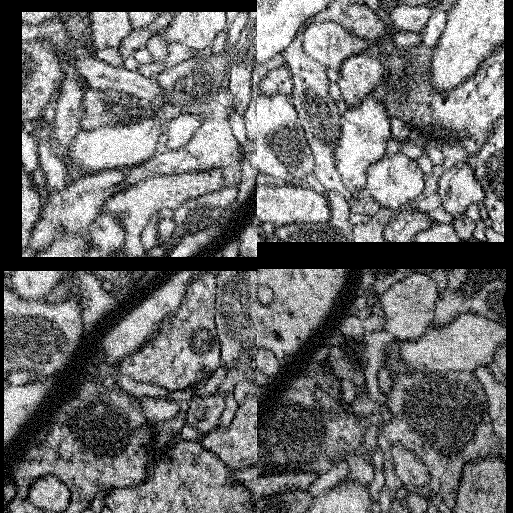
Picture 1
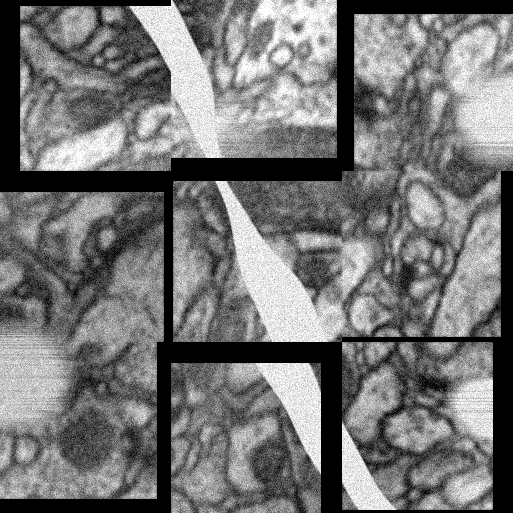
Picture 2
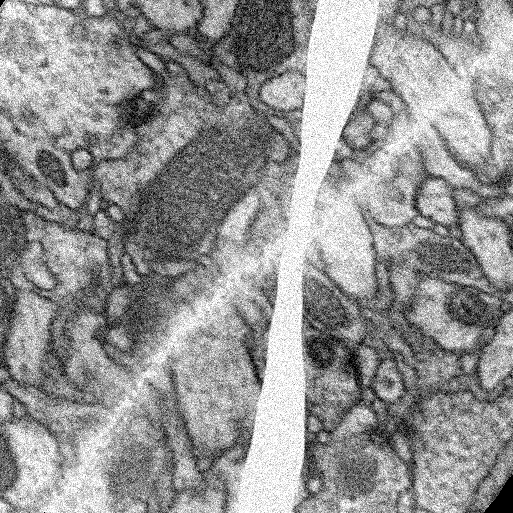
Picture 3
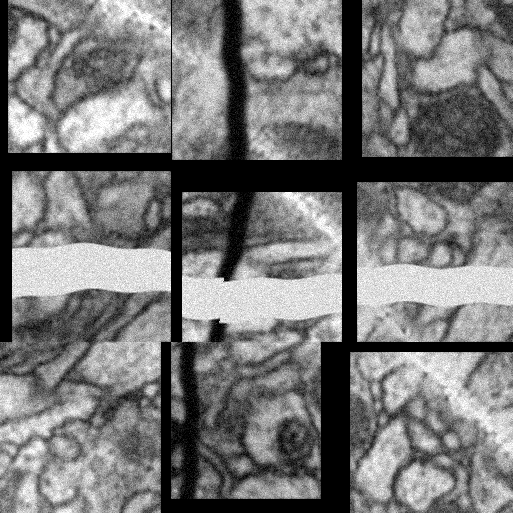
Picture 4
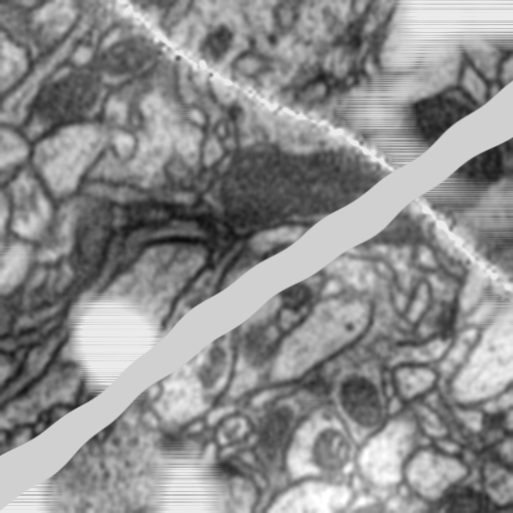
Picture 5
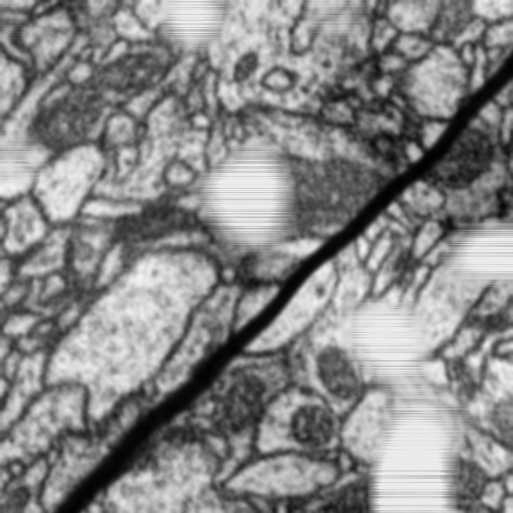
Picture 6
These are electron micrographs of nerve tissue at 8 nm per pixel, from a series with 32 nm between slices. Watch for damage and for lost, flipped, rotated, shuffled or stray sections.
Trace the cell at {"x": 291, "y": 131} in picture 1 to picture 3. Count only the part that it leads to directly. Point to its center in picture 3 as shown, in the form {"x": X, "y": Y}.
{"x": 455, "y": 317}

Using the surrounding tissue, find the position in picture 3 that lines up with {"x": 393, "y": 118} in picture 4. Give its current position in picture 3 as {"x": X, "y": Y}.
{"x": 224, "y": 82}

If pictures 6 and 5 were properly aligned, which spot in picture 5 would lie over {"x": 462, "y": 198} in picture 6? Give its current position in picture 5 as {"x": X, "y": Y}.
{"x": 472, "y": 220}

